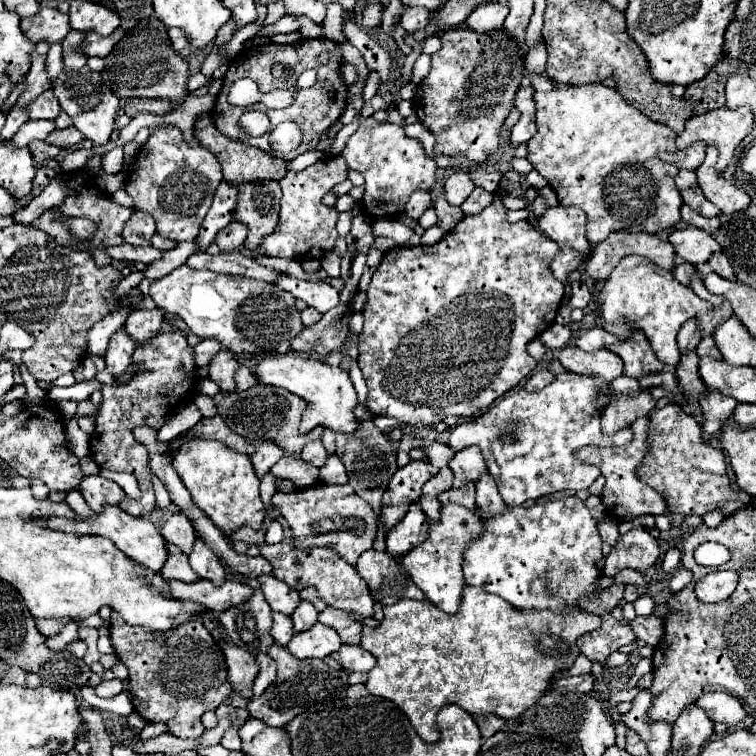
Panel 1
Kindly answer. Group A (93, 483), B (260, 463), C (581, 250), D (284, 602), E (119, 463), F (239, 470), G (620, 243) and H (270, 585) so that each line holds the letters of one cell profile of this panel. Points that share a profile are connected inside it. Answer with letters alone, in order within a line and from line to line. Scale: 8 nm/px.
A
B
C
D H
E
F
G

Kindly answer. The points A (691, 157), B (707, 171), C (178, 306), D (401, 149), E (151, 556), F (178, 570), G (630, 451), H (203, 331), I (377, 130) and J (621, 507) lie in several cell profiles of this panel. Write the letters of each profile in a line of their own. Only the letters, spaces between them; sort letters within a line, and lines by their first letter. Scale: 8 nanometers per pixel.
A
B
C H
D I
E
F
G J

